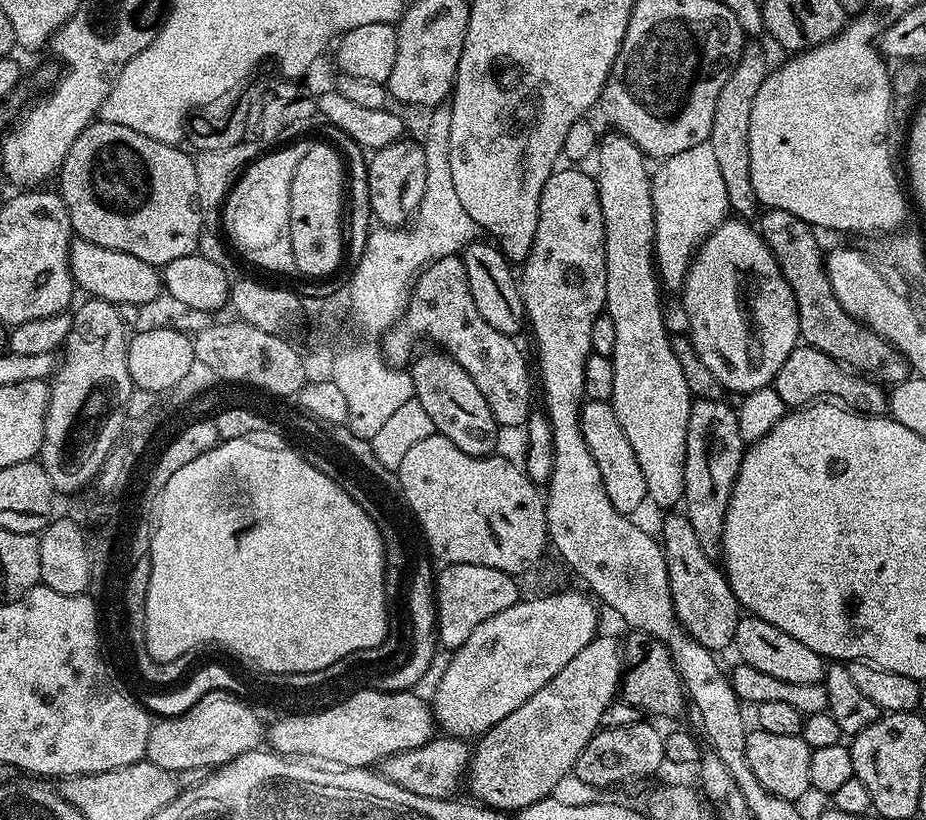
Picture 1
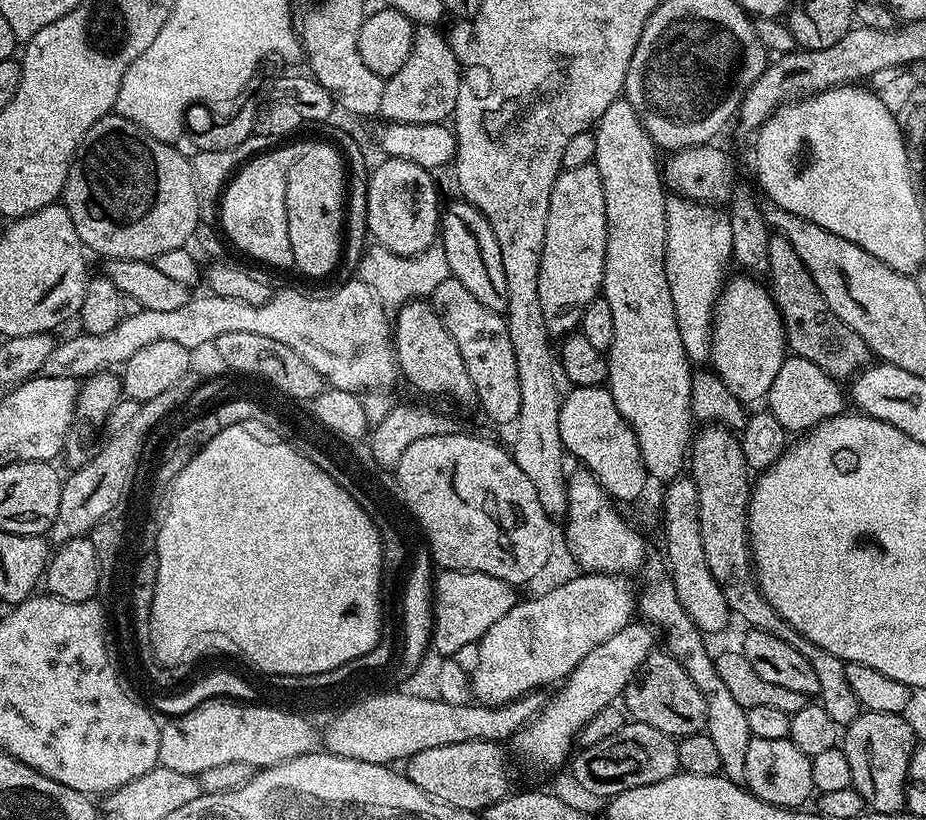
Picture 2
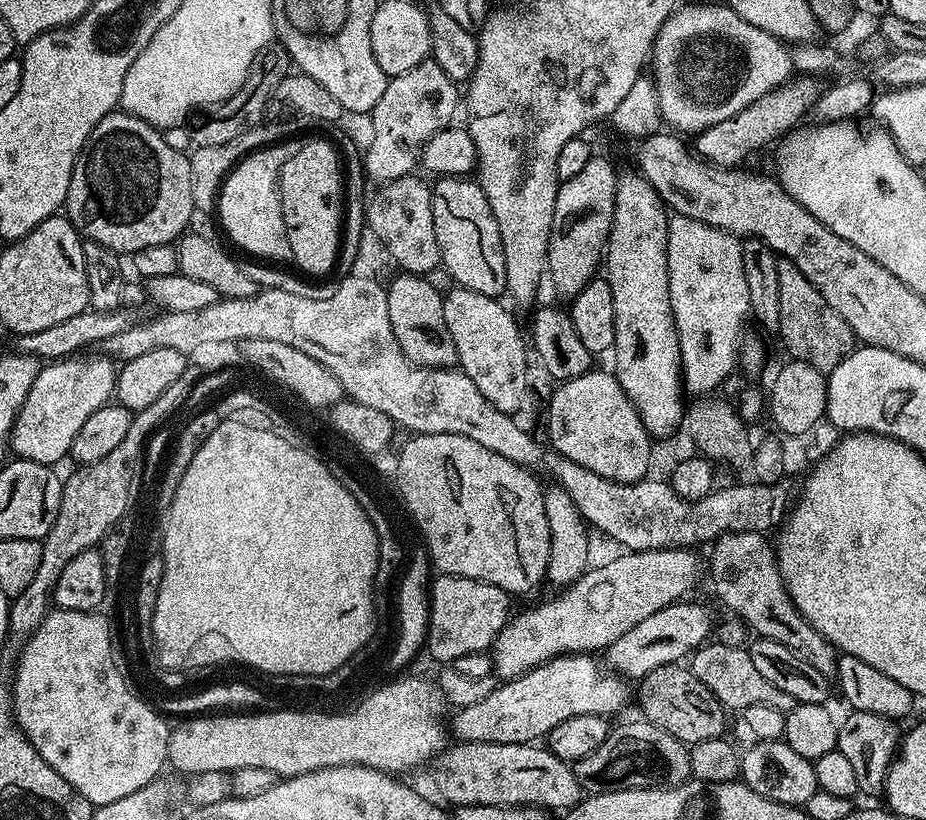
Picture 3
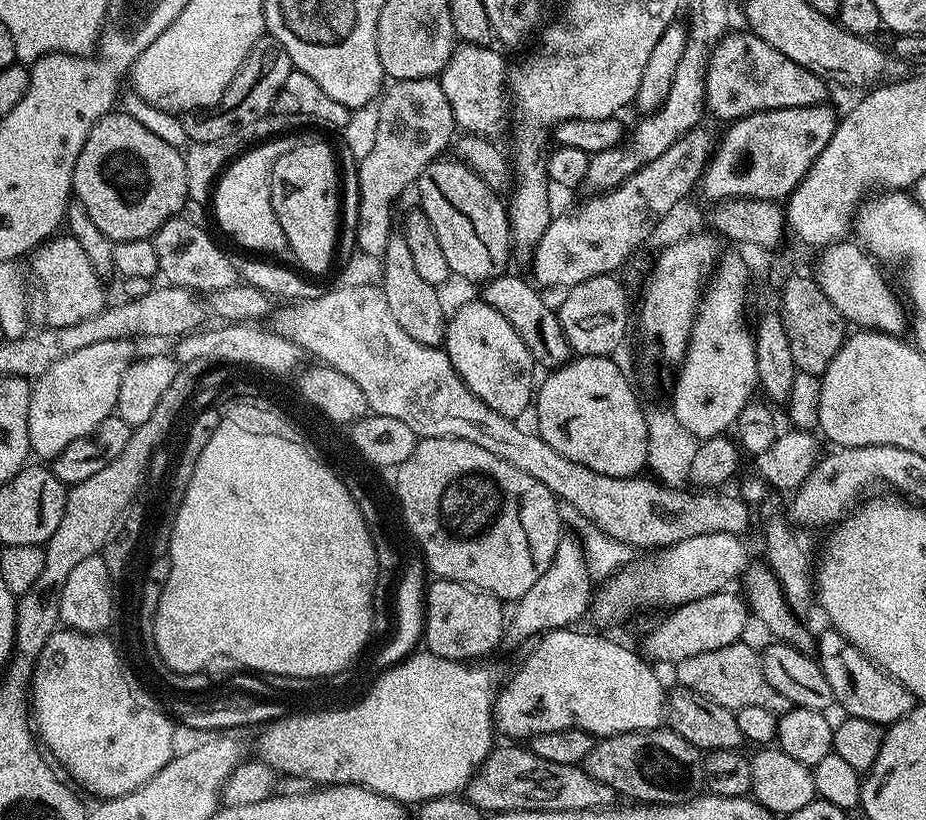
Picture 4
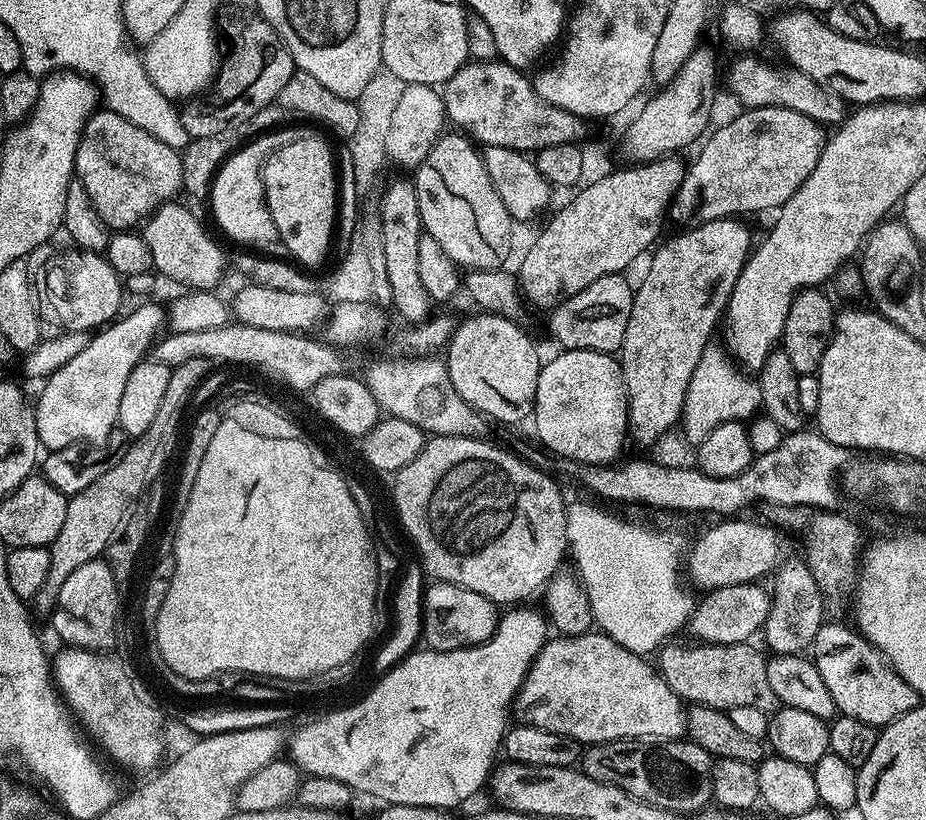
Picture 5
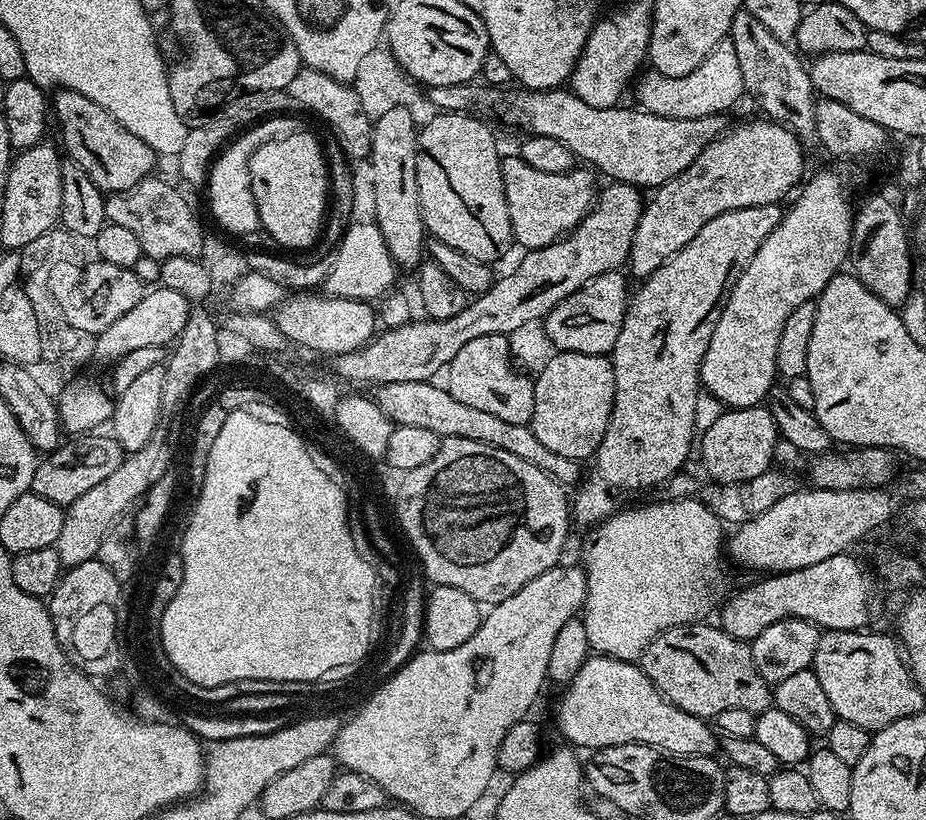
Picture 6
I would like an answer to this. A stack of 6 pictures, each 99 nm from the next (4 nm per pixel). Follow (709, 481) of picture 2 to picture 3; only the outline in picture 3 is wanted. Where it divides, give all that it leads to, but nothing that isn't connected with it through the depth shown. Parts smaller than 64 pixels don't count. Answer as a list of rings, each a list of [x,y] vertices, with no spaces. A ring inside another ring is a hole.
[[[728,532],[714,541],[712,551],[712,588],[716,596],[737,616],[756,631],[757,637],[782,642],[798,658],[810,662],[818,674],[835,677],[838,653],[794,606],[788,587],[776,561],[773,541],[762,532]]]

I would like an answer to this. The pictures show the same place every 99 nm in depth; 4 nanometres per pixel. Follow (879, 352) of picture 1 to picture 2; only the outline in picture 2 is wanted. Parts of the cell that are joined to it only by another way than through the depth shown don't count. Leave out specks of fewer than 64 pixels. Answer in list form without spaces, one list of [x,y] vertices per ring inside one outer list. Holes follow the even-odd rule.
[[[779,234],[769,235],[770,266],[768,267],[767,279],[772,280],[770,291],[772,301],[778,306],[780,317],[784,320],[784,342],[787,351],[794,356],[806,358],[806,362],[814,362],[837,382],[848,382],[861,370],[869,367],[873,354],[834,310],[826,306],[826,298],[822,298],[822,290],[810,278],[810,270],[798,258],[798,250],[790,246],[785,236]]]

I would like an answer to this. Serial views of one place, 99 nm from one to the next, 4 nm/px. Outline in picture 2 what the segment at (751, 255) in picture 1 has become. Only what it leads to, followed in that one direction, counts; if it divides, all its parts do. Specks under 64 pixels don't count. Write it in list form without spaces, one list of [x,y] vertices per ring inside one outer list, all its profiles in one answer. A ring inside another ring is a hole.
[[[748,274],[733,275],[724,285],[724,291],[716,300],[716,311],[712,313],[712,355],[710,357],[711,371],[726,382],[730,394],[738,398],[740,403],[751,406],[755,400],[763,401],[770,390],[770,382],[774,382],[782,362],[786,359],[784,342],[784,320],[776,303],[772,301],[772,293],[764,288],[759,279]]]

